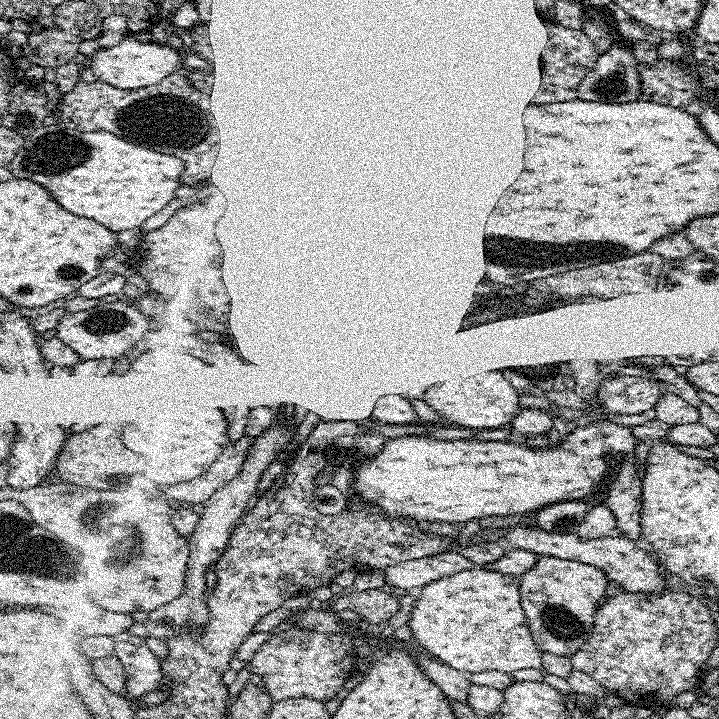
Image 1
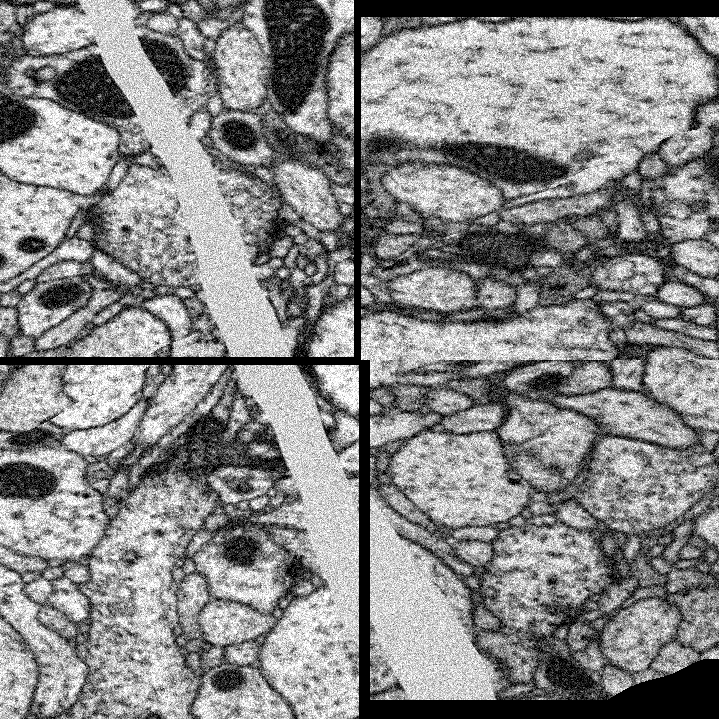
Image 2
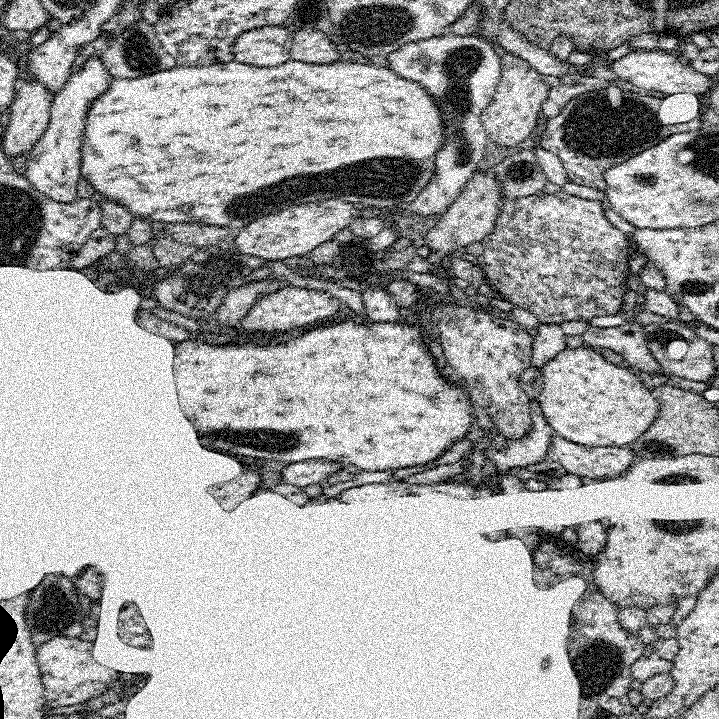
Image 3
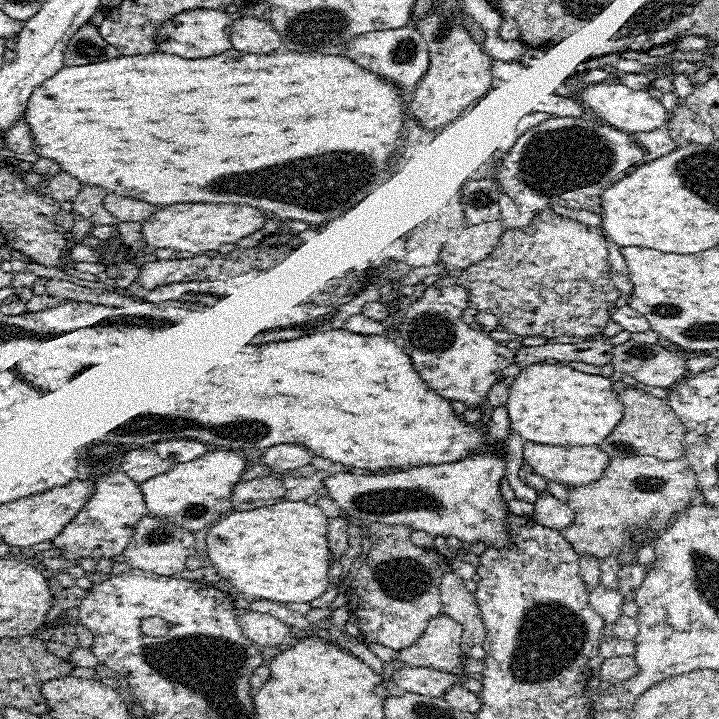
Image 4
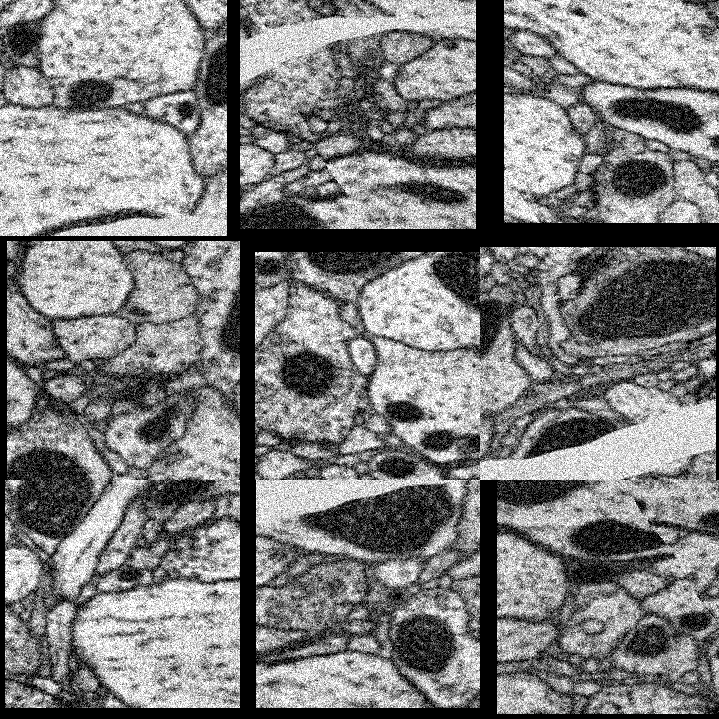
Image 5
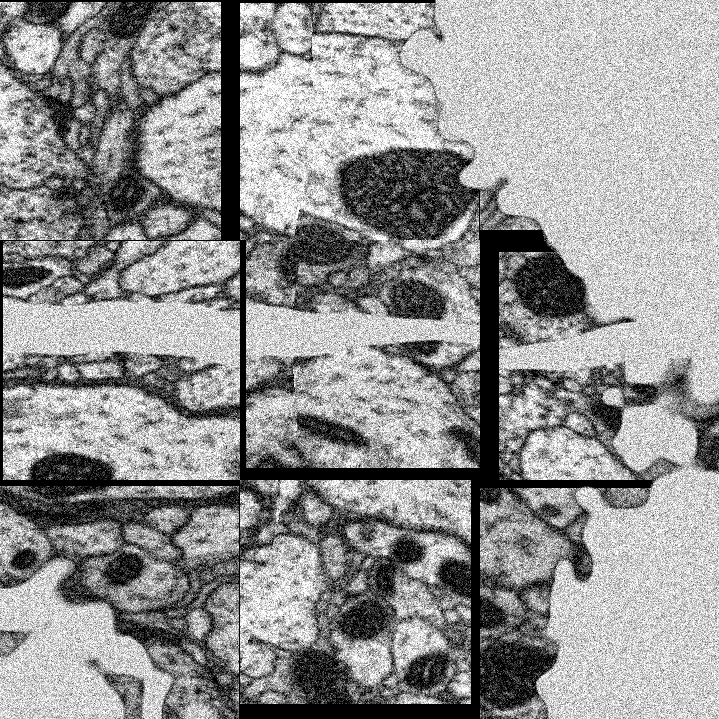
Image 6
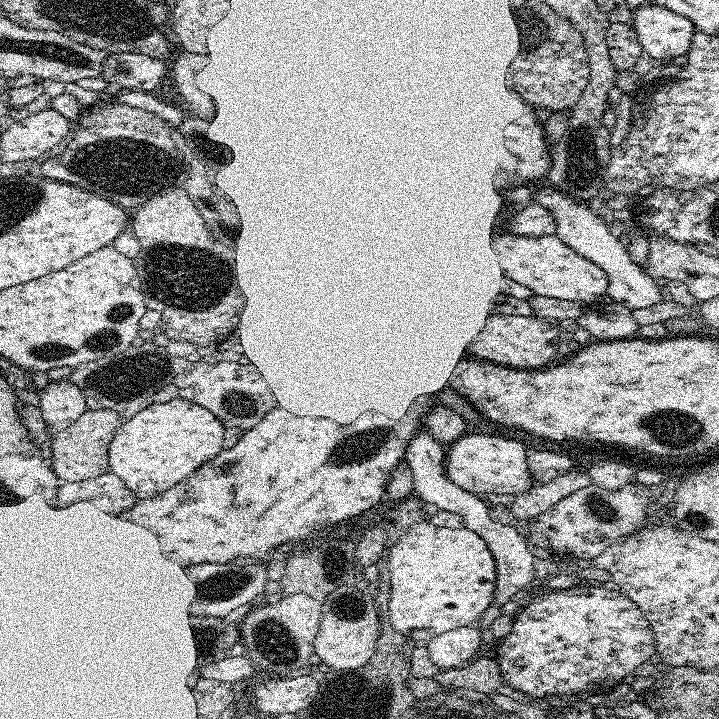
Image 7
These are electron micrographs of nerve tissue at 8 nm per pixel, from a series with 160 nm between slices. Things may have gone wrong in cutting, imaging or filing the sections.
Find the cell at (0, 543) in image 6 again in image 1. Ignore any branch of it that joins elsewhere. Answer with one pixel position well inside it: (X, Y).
(700, 528)

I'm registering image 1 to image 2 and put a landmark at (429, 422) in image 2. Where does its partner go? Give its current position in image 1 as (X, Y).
(449, 570)

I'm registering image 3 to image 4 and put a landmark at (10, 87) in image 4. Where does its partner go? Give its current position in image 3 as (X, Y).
(70, 112)

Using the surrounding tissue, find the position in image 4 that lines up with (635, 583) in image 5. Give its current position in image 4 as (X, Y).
(143, 472)

